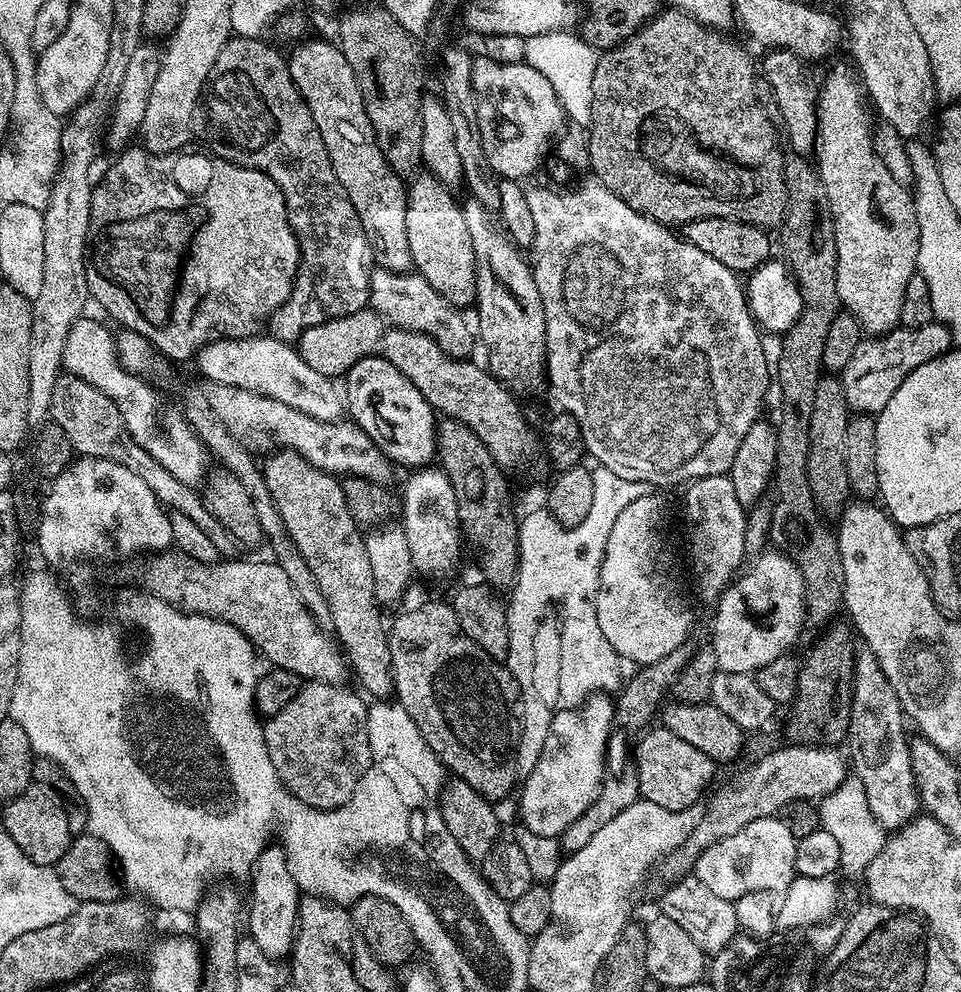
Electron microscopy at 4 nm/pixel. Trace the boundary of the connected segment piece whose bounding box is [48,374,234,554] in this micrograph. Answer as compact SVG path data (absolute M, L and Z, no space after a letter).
M62 374L54 382L54 394L50 397L48 415L51 423L62 426L66 438L70 438L73 453L80 456L106 458L110 462L118 462L126 466L126 470L134 470L134 474L138 474L138 478L142 478L142 482L146 482L146 486L154 490L154 494L160 499L165 509L186 514L190 522L194 522L202 529L202 534L210 537L210 542L214 542L219 552L231 553L228 551L234 548L233 538L222 526L222 522L218 522L218 518L210 514L210 510L204 505L203 495L193 485L178 482L178 478L174 478L174 474L166 470L166 466L150 458L150 454L142 450L138 442L134 442L130 430L126 430L126 422L118 406L106 394L102 394L102 390L90 386L90 382L82 378Z

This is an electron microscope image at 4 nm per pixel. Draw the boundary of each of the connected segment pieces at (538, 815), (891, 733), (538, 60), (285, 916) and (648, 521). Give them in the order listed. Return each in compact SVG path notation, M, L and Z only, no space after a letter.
M593 694L575 708L567 708L550 722L550 730L546 734L546 742L542 746L542 754L529 776L523 777L520 792L520 816L523 827L536 835L563 837L564 832L594 802L600 789L602 774L604 773L604 755L608 749L608 739L612 729L612 719L616 713L613 697L608 694Z
M867 650L855 653L854 690L850 706L850 726L847 743L852 744L850 764L854 776L865 787L870 810L874 818L885 830L895 830L907 824L921 811L920 794L916 791L914 770L910 766L909 733L904 733L906 717L890 686L890 678L882 674L882 666Z
M572 30L525 36L524 41L526 42L524 63L538 70L538 74L542 74L542 78L546 78L550 86L554 86L554 94L564 107L565 117L573 125L587 126L592 109L594 70L598 59L597 49L587 44L583 36Z
M269 843L268 847L262 850L262 854L258 854L252 867L250 883L252 889L248 896L246 892L247 935L254 942L258 942L258 946L262 946L267 956L287 957L291 953L292 943L296 941L296 919L302 893L290 874L288 859L279 843Z
M649 494L630 502L630 506L626 506L626 510L622 510L622 514L618 514L618 518L614 521L614 530L610 530L610 538L606 538L606 550L600 567L600 585L596 591L598 626L602 626L602 634L606 634L606 642L610 642L610 646L614 646L614 650L620 655L621 661L633 660L633 665L636 666L653 664L658 662L658 658L666 658L666 654L670 654L670 650L678 650L689 639L688 631L692 628L692 616L688 613L688 604L684 601L684 588L680 585L680 568L676 565L675 558L668 556L667 538L660 536L660 525L663 522L664 508L660 505L660 500L655 494Z

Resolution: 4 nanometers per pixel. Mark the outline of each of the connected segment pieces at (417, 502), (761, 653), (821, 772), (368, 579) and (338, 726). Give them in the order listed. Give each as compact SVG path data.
M424 466L419 470L411 473L412 477L404 484L404 496L402 492L402 527L406 534L406 542L410 542L410 558L412 559L412 567L417 573L420 572L424 576L440 576L443 572L448 572L456 564L456 559L460 556L460 540L462 544L462 529L460 527L460 519L458 518L458 498L454 498L454 486L450 484L450 478L446 475L443 467L440 466Z
M765 550L755 557L756 560L752 565L749 563L747 567L743 569L733 579L732 583L728 585L728 589L721 594L720 599L715 601L714 608L716 608L716 617L712 620L712 640L710 640L710 647L714 650L716 655L716 667L721 672L747 672L749 674L755 674L760 668L766 666L768 662L774 661L774 658L778 658L779 655L784 653L791 653L796 644L796 639L800 636L800 631L803 630L804 624L806 625L806 609L804 606L804 579L802 574L798 570L796 563L791 558L784 555L779 550Z
M792 742L789 748L776 748L752 764L729 788L724 788L708 804L708 812L701 815L698 826L688 836L682 846L689 858L699 856L715 840L738 834L742 826L750 826L758 818L776 816L783 813L784 807L795 800L819 801L832 791L838 790L841 783L850 776L850 764L836 746L823 744L802 744Z
M276 450L268 461L263 461L262 471L266 496L272 499L272 504L276 507L276 512L280 515L280 520L284 523L297 554L304 559L305 566L312 571L312 576L316 579L316 588L320 591L325 606L328 607L329 618L332 619L331 631L354 673L354 680L356 676L357 682L361 684L359 687L369 697L370 695L372 698L391 697L394 689L388 628L386 620L384 624L383 618L380 617L382 608L377 604L374 594L374 574L370 571L370 554L366 554L364 545L365 533L360 525L354 522L346 506L343 483L333 473L315 468L302 454L291 450Z
M302 690L290 698L273 716L263 721L264 741L274 762L274 770L285 788L311 808L337 808L346 803L354 794L362 774L370 766L372 751L366 718L368 704L359 691L340 692L344 690L320 690L308 692Z

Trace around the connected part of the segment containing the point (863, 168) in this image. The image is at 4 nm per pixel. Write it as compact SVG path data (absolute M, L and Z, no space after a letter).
M832 68L825 74L824 81L822 79L819 81L816 98L814 164L828 195L828 209L832 212L834 238L838 246L838 298L843 311L849 312L858 321L861 333L868 336L884 336L887 332L893 332L894 329L901 327L902 297L910 278L917 275L916 202L913 193L898 186L890 170L882 166L882 158L878 158L872 141L874 123L872 124L873 117L866 103L866 93L861 81L851 71L849 72L844 68Z

